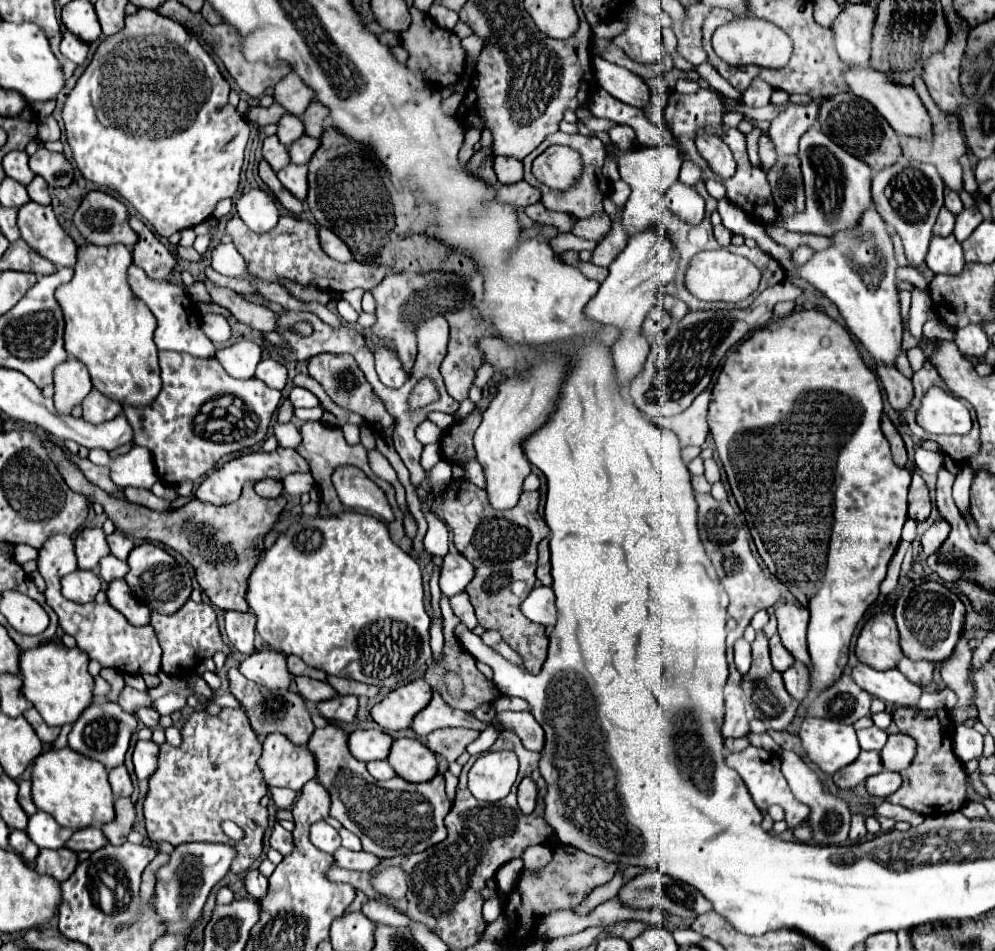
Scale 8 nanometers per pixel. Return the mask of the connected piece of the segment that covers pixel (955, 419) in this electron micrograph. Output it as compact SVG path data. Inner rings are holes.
M937 386L925 394L917 422L933 434L965 434L971 430L971 418L965 404Z

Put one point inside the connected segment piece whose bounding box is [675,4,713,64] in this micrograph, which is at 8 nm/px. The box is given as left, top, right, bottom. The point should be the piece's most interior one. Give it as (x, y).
(689, 34)

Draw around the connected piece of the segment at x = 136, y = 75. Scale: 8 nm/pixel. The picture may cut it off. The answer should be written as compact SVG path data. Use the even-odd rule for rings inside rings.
M139 10L137 14L131 14L125 18L125 28L121 32L107 36L99 44L91 64L87 66L87 70L83 72L83 76L77 80L75 88L67 96L67 102L63 106L63 122L65 122L67 142L73 150L75 164L87 180L91 180L97 186L107 186L107 188L115 190L119 196L123 196L141 216L145 216L149 220L149 224L157 230L159 236L169 238L175 232L193 228L195 224L205 222L213 214L219 200L233 198L239 188L239 174L241 174L241 166L243 166L243 152L245 152L245 146L249 140L249 126L241 118L241 114L233 106L227 104L227 96L229 96L229 82L223 78L223 74L219 72L219 68L217 68L215 60L209 56L209 52L199 44L197 36L193 36L179 22L165 18L165 16L157 14L155 10Z

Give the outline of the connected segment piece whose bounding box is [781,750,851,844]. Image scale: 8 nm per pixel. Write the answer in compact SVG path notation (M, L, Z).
M781 752L781 770L789 782L791 792L795 794L797 800L805 802L811 808L809 814L809 824L813 826L813 840L817 844L843 844L849 834L849 822L851 822L851 812L845 804L845 800L837 796L829 796L823 792L823 784L817 778L817 774L795 754L795 752Z

